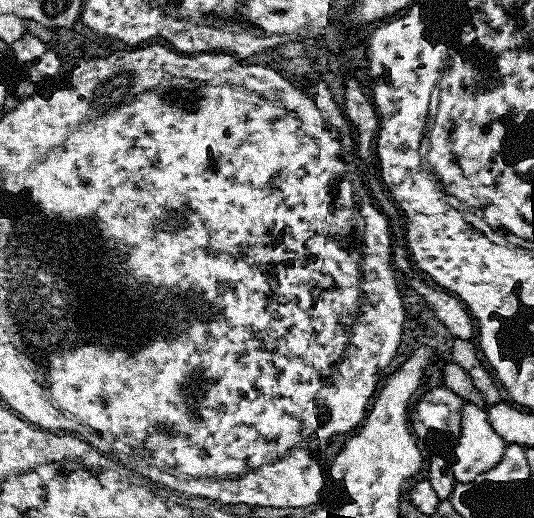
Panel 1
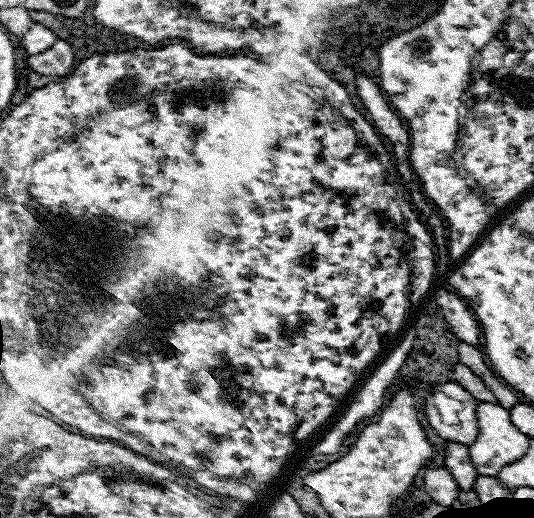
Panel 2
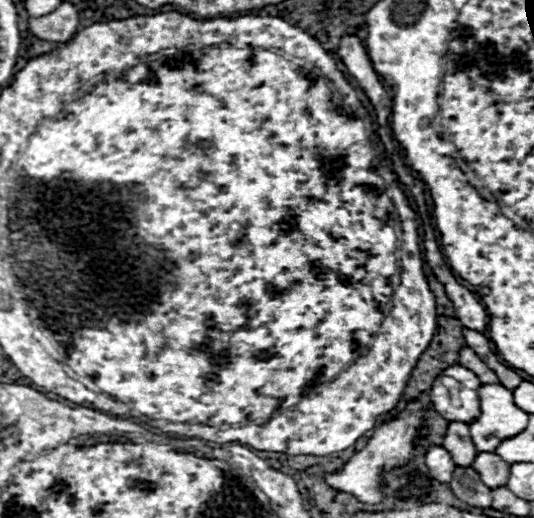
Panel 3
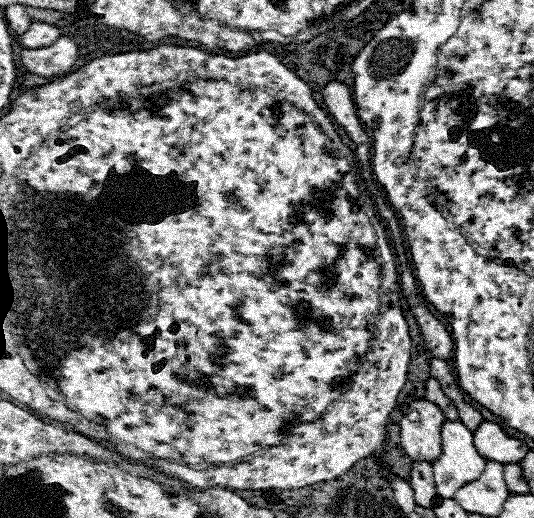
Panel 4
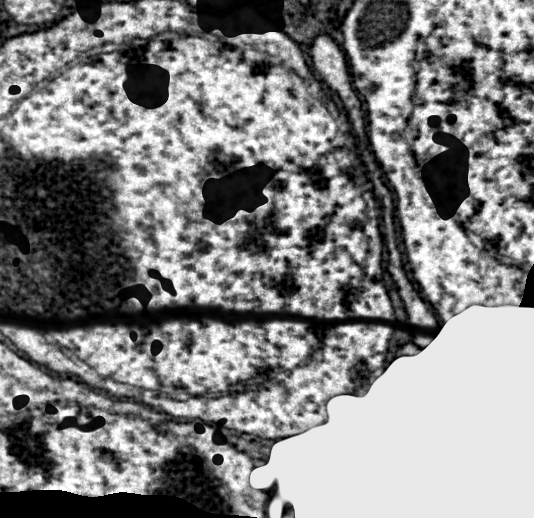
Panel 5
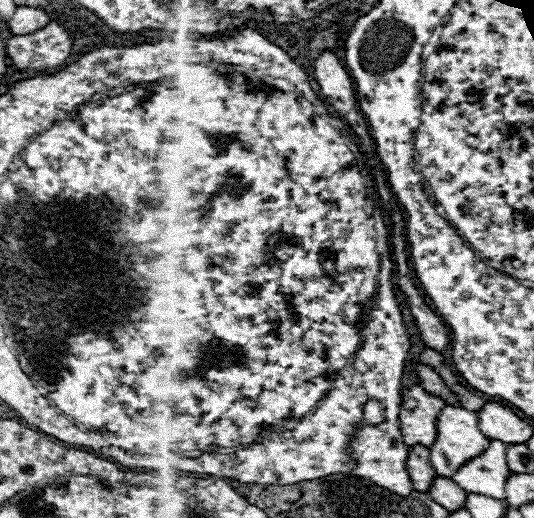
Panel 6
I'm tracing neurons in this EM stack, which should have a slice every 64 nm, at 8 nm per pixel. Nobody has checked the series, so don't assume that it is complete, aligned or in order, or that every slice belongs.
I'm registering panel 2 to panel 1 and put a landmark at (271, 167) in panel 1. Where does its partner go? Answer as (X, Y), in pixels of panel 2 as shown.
(308, 160)

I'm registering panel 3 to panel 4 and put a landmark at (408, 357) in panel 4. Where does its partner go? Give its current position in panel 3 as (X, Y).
(435, 320)

